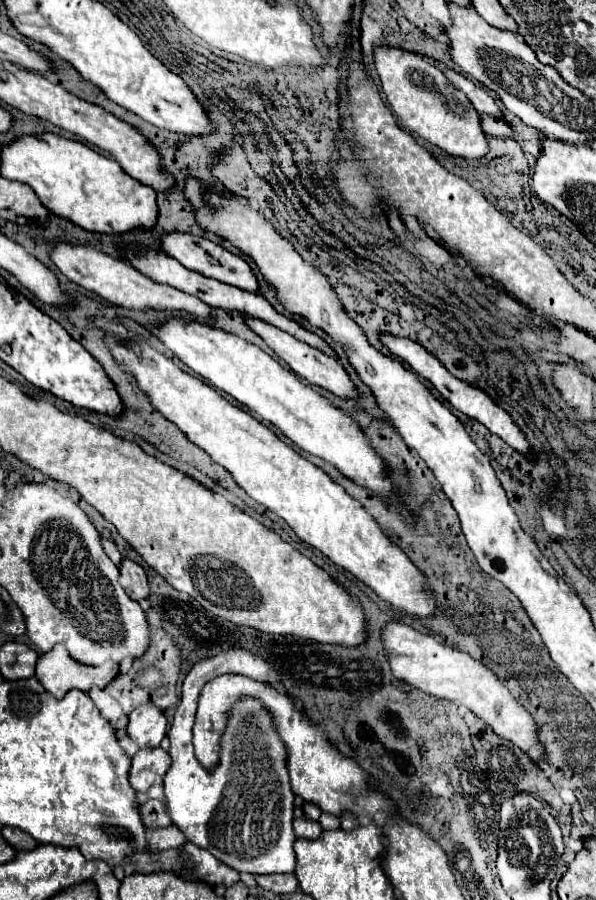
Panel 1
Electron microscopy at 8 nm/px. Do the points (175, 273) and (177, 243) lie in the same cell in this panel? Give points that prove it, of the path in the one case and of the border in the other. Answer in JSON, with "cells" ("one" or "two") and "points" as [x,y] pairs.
{"cells":"two","points":[[163,251],[175,258],[175,260],[178,260],[185,268],[207,276],[207,278],[214,278],[229,284]]}

